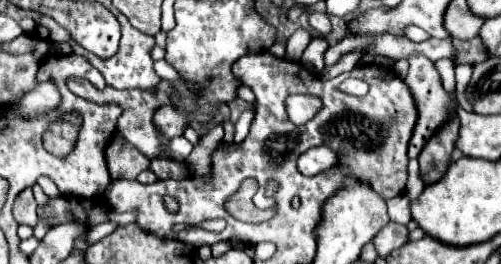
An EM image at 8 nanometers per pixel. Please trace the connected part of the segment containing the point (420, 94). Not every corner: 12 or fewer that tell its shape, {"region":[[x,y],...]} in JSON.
{"region":[[411,54],[404,81],[419,120],[409,142],[417,158],[435,128],[455,116],[435,64]]}

